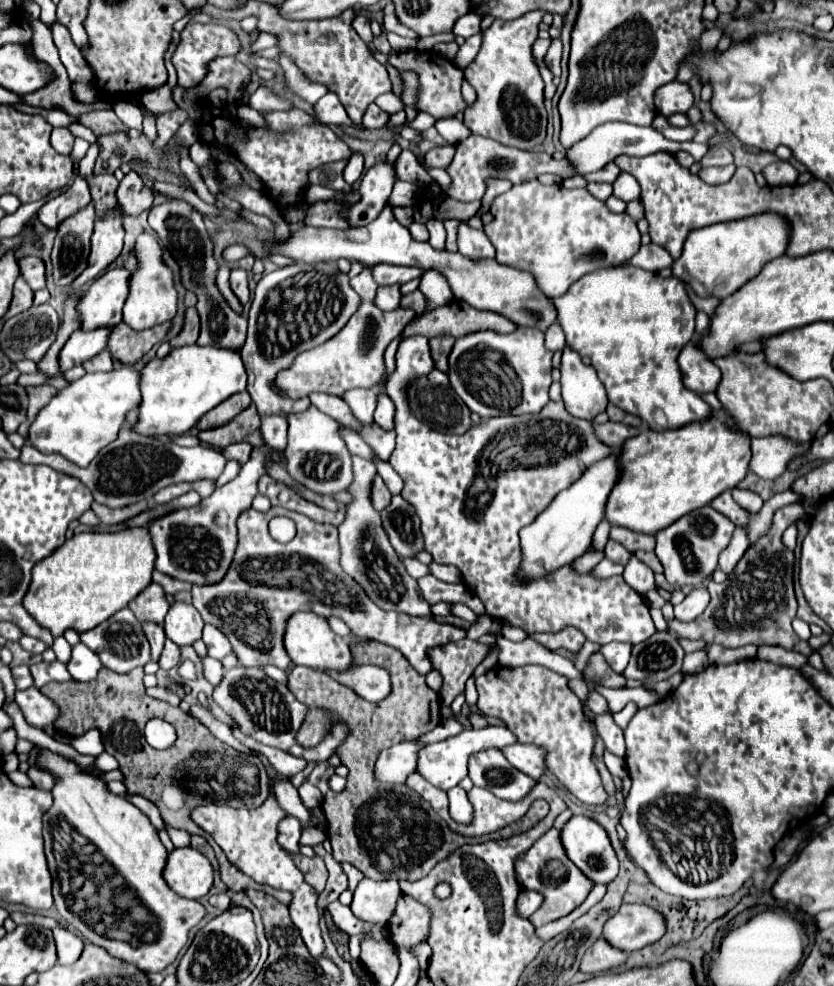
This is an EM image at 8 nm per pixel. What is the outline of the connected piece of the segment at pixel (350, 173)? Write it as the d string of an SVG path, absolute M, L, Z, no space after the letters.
M354 153L354 155L350 157L346 169L344 169L344 179L346 179L346 183L352 185L352 183L362 175L362 165L364 165L362 155L360 155L360 153Z

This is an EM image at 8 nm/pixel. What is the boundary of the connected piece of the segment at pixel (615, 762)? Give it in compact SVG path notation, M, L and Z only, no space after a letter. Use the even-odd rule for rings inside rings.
M607 750L604 753L604 761L606 761L606 765L608 765L612 777L616 779L616 785L620 787L622 779L628 777L628 773L626 773L626 761L620 759L620 757L616 757L616 755L612 755L612 753Z

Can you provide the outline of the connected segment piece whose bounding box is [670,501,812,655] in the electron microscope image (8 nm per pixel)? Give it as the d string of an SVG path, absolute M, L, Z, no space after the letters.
M798 501L778 509L774 513L772 533L768 533L768 537L762 537L756 545L752 545L744 553L744 557L738 561L738 565L724 583L714 581L708 583L712 601L706 607L706 611L700 617L696 617L696 621L690 623L680 623L674 619L670 623L670 631L686 639L704 639L708 645L712 643L718 643L722 647L742 647L748 643L782 645L786 649L810 655L812 653L810 645L802 641L792 629L792 619L796 617L796 597L792 585L794 553L788 551L780 541L784 529L790 527L800 517L802 509Z

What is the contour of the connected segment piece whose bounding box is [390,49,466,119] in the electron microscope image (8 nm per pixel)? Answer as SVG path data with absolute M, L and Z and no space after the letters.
M404 51L404 53L392 53L390 63L398 69L414 69L420 75L420 85L422 93L418 99L420 111L430 113L434 119L444 119L444 117L454 117L456 113L466 109L466 103L462 99L462 81L464 81L464 71L444 55L438 55L434 51Z

